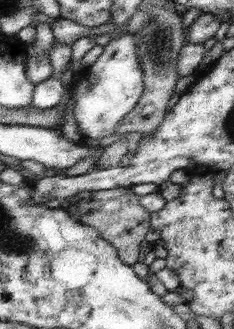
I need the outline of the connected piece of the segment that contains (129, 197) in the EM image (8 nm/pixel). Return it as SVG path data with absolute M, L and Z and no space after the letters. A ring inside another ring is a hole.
M128 187L91 191L81 195L80 200L71 204L67 211L78 222L94 228L103 240L116 248L120 260L132 266L142 259L140 242L145 240L150 231L150 213L140 205L141 196Z

